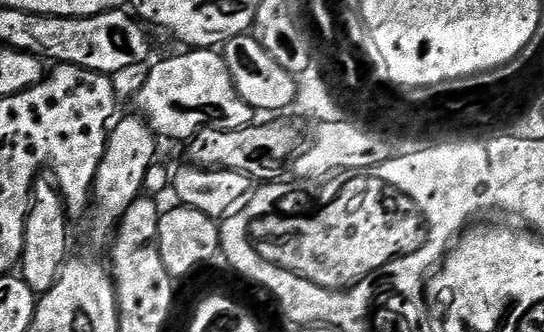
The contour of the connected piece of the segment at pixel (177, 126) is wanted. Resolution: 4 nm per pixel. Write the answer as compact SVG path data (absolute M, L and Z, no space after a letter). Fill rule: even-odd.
M194 48L180 52L184 53L158 62L136 93L135 112L143 116L153 133L187 143L204 129L234 131L253 124L254 111L250 103L238 95L223 52Z

